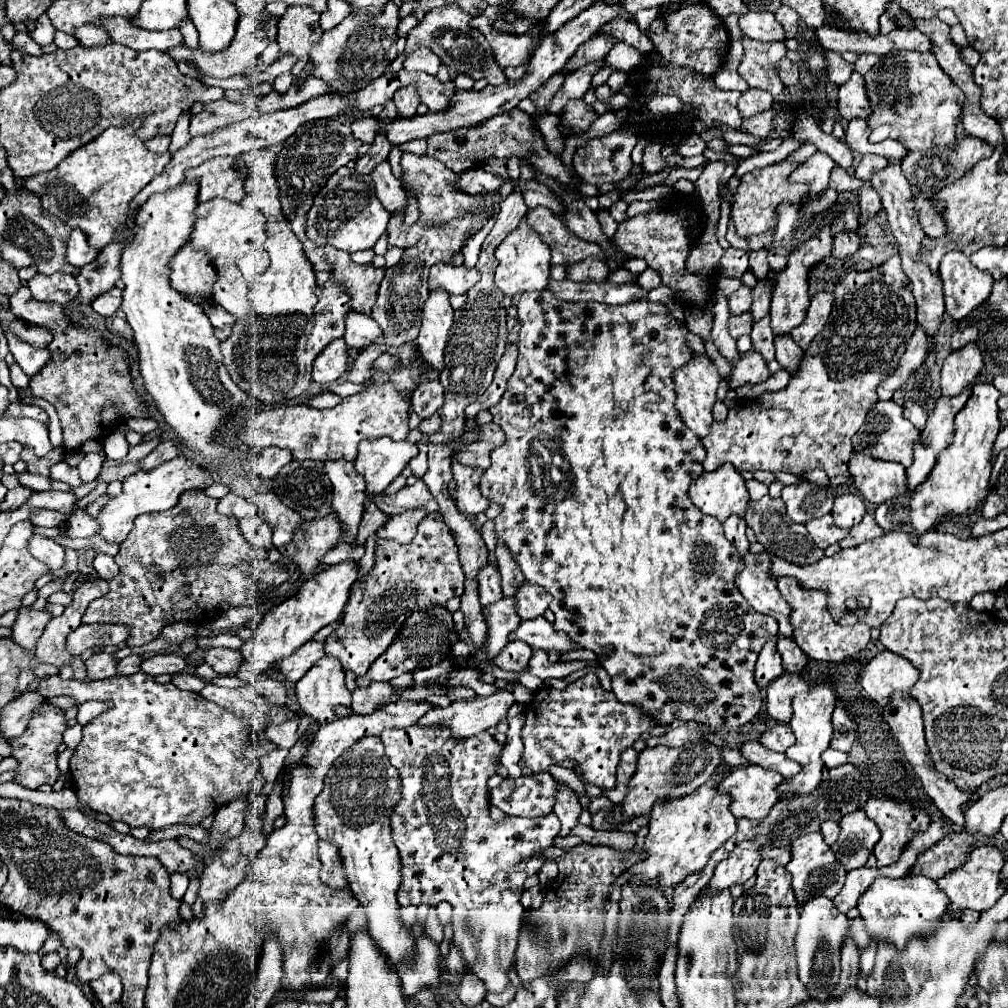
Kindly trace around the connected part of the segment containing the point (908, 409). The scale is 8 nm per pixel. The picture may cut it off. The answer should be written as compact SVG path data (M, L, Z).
M905 401L905 417L917 427L917 429L925 429L925 423L927 423L927 413L917 405L917 403L911 403L911 401Z

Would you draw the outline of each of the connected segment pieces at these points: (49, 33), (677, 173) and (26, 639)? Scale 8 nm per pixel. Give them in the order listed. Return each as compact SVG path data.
M43 13L37 23L35 23L35 31L31 31L31 37L43 47L43 45L51 45L53 43L53 35L55 35L55 27L51 25L47 13Z
M701 165L699 167L691 169L686 168L675 169L671 172L671 175L669 175L669 177L665 181L663 181L662 184L665 184L673 188L676 181L679 180L680 178L685 178L692 182L695 182L703 172L704 167L705 165Z
M23 607L13 625L13 641L23 647L29 655L35 655L37 641L43 635L43 629L51 617L45 611L35 611L31 607Z

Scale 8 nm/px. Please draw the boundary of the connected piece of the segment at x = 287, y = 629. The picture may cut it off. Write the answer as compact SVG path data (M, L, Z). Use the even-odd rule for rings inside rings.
M343 561L339 565L331 565L323 571L319 571L315 577L307 579L301 585L301 589L297 591L297 595L293 595L293 597L285 599L281 605L275 605L273 609L269 609L265 613L265 617L261 619L261 623L255 628L253 639L249 639L241 647L243 661L235 675L241 681L255 687L273 705L285 705L287 689L285 689L283 681L277 681L275 677L269 677L267 673L277 673L279 659L295 653L303 643L311 641L319 629L333 623L341 615L355 579L357 579L357 563L355 561Z

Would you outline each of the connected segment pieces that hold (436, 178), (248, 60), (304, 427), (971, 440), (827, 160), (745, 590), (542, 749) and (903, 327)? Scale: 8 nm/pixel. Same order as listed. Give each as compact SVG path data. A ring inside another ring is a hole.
M405 153L401 159L401 169L403 169L401 179L405 183L403 189L407 193L407 199L411 199L411 197L417 199L421 215L413 225L403 225L405 211L391 215L391 221L387 225L387 235L389 235L389 245L393 245L393 247L407 249L409 245L415 245L431 225L447 225L453 219L461 219L463 213L467 213L469 209L475 209L477 203L481 201L477 195L459 193L459 189L455 189L455 181L459 179L459 175L429 155L419 157L413 153Z
M263 11L261 15L247 15L247 17L239 17L239 23L237 23L237 33L233 37L233 45L219 51L219 53L203 53L201 47L197 51L189 51L185 45L181 47L175 47L169 51L169 55L175 59L175 61L193 61L201 67L201 71L205 71L207 75L211 77L235 77L235 75L241 75L245 73L253 63L255 59L267 49L269 43L275 41L277 37L277 23L279 23L279 17Z
M383 353L375 363L373 379L379 383L359 395L347 397L341 405L333 409L313 409L309 405L293 405L293 407L277 407L271 411L259 411L253 415L241 429L239 439L247 443L256 452L267 447L291 449L295 461L355 461L357 445L363 439L381 439L391 437L393 441L407 439L409 425L409 401L407 395L415 389L415 381L423 369L423 361L417 355L415 361L405 367L397 369L395 359Z
M979 381L973 385L973 393L967 405L955 417L955 437L953 443L939 453L937 465L929 473L927 481L919 485L911 495L911 535L923 535L933 529L945 515L971 513L983 497L989 493L991 479L991 459L995 437L1001 429L999 423L999 391L991 381Z
M817 151L811 159L807 159L807 163L799 165L795 169L795 173L791 173L789 181L791 183L805 183L805 185L809 185L809 193L819 193L819 191L827 189L829 173L833 167L835 167L835 163L831 161L831 157Z
M767 551L759 555L747 553L743 557L743 569L737 573L735 583L741 595L749 601L749 605L755 611L775 617L779 621L779 633L783 637L791 637L793 631L789 623L791 607L781 597L777 583L769 571L771 571L771 557Z
M593 673L579 677L563 691L549 689L545 695L545 699L537 697L531 705L527 705L527 719L521 731L525 745L523 761L533 773L547 771L551 765L563 761L575 761L575 773L583 785L591 783L601 789L613 789L617 781L615 767L619 763L619 755L645 731L659 725L639 707L621 703L611 691L603 691Z
M899 255L891 257L887 263L869 269L869 271L847 271L837 279L833 287L833 311L823 327L823 331L811 341L803 351L799 369L791 373L789 385L779 391L765 391L755 399L741 399L739 405L729 409L725 421L715 421L711 433L703 437L707 457L703 461L705 471L715 471L723 463L733 463L737 471L787 471L793 475L805 475L813 469L823 469L829 475L833 487L839 487L851 481L847 469L853 445L851 437L857 433L865 415L877 403L877 387L899 365L907 341L911 339L917 321L915 321L915 299L911 293L909 277L901 269Z

